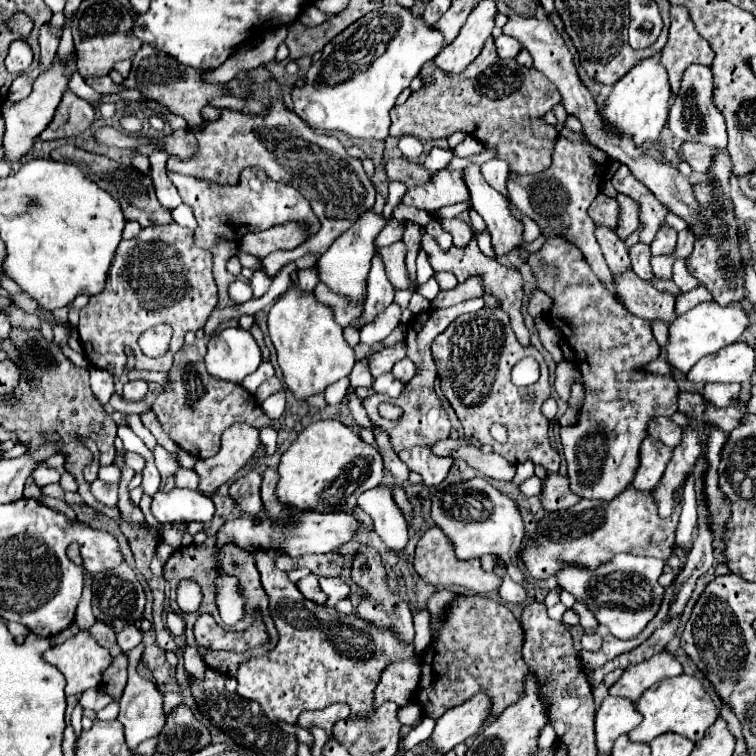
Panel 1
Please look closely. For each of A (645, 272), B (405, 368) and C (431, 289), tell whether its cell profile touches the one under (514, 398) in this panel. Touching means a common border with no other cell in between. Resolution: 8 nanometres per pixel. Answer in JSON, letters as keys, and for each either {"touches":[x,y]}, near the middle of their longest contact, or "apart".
{"A":"apart","B":"apart","C":"apart"}

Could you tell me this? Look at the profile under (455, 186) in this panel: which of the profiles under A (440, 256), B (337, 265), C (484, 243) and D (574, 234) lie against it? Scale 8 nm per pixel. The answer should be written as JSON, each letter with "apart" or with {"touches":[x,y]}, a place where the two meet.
{"A":"apart","B":"apart","C":"apart","D":"apart"}

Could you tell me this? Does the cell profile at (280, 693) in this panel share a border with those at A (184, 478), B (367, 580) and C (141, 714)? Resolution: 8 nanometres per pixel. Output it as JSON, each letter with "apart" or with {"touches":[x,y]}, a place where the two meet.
{"A":"apart","B":{"touches":[383,625]},"C":"apart"}

